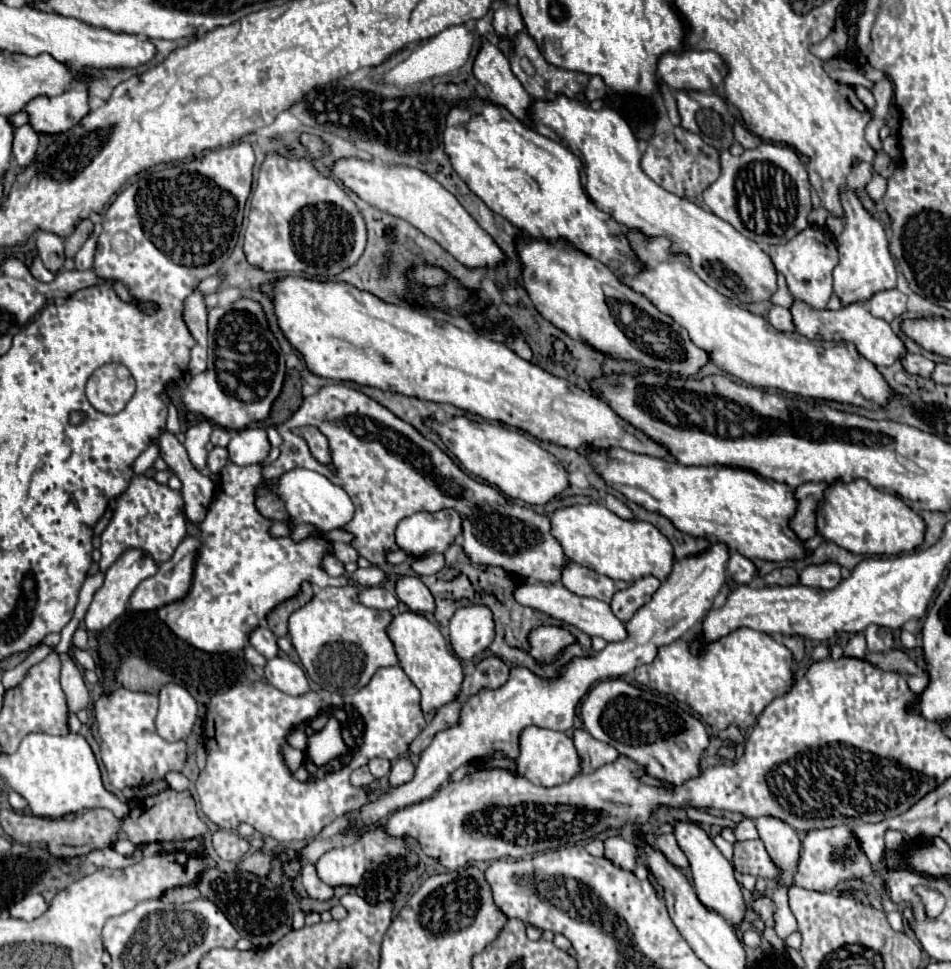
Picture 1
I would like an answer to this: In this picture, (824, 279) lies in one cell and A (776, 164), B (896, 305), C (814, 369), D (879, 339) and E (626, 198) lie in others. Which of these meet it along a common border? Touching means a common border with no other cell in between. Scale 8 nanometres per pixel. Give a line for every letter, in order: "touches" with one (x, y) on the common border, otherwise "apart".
A: touches (790, 239)
B: apart
C: apart
D: touches (809, 305)
E: touches (771, 261)

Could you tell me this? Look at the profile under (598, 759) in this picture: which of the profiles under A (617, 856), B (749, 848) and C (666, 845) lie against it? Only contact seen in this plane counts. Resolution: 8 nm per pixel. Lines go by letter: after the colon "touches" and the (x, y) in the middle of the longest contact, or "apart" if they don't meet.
A: apart
B: apart
C: apart

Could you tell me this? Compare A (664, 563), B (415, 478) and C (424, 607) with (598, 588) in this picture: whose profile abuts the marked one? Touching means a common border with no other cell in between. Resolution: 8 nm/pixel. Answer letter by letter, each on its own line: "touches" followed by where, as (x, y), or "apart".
A: touches (593, 569)
B: touches (562, 571)
C: apart

